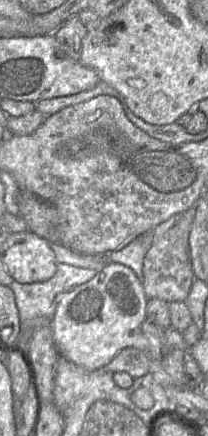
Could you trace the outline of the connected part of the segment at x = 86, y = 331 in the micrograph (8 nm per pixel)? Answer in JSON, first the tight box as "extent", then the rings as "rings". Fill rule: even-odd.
{"extent":[52,263,150,370],"rings":[[[106,263],[91,280],[64,293],[56,305],[52,329],[60,357],[87,370],[96,370],[106,366],[117,353],[127,347],[135,347],[149,355],[150,345],[141,330],[147,318],[147,302],[142,283],[131,268],[120,263]]]}

